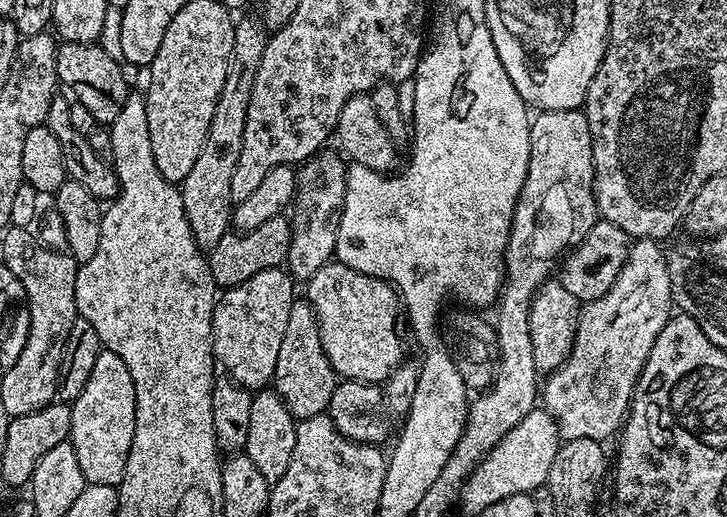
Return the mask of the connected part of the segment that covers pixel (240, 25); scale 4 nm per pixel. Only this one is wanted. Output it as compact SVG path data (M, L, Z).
M259 19L235 21L234 50L230 50L230 62L226 70L226 83L218 94L218 106L214 106L214 118L210 118L210 130L206 130L206 142L194 161L190 174L179 185L182 206L190 222L190 230L198 246L211 250L223 236L230 232L230 209L234 201L230 194L230 178L234 178L234 166L238 166L238 154L242 154L242 134L246 130L246 110L250 110L250 94L254 94L254 78L262 63L262 50L268 44L266 29Z

